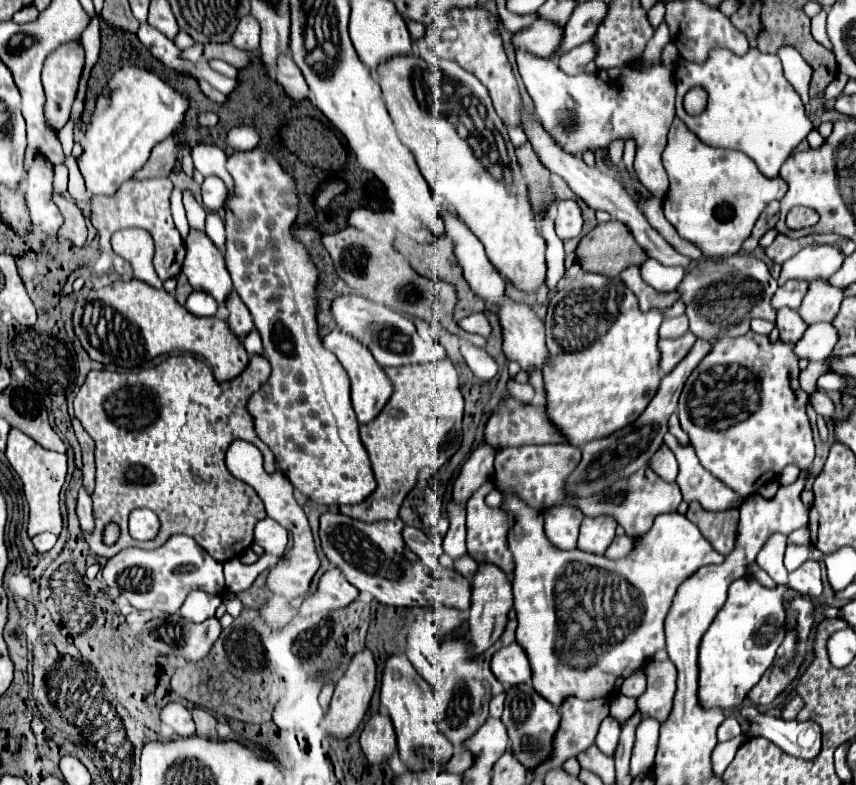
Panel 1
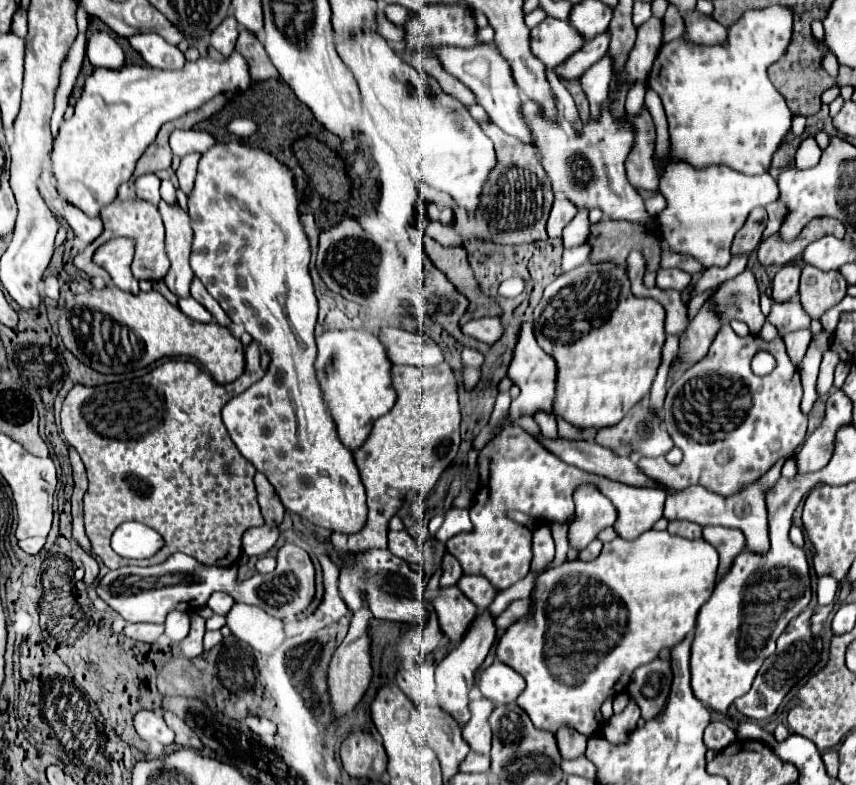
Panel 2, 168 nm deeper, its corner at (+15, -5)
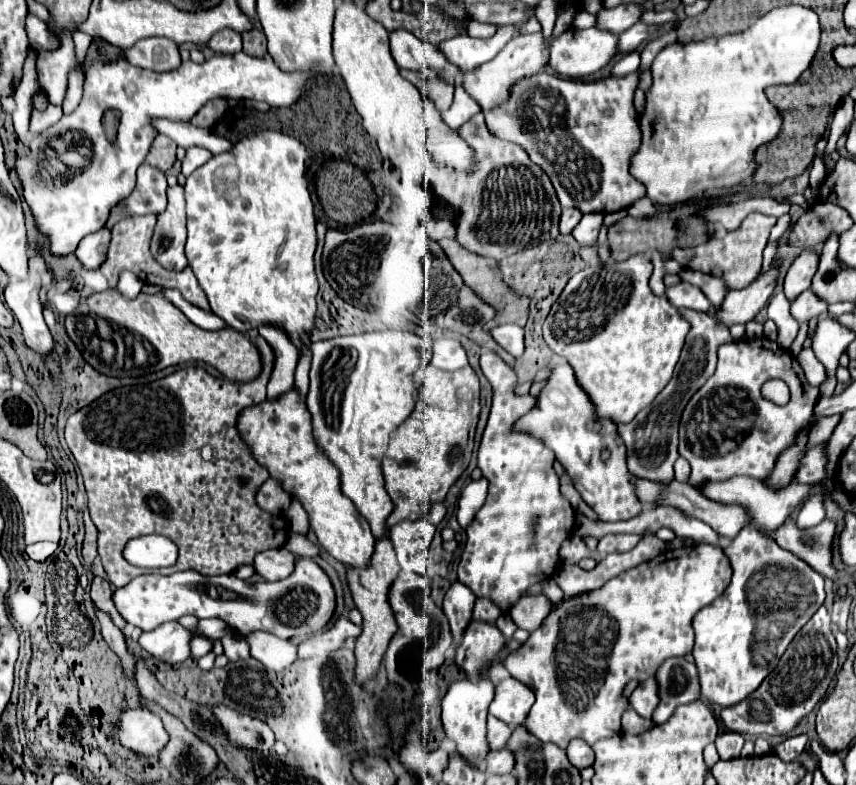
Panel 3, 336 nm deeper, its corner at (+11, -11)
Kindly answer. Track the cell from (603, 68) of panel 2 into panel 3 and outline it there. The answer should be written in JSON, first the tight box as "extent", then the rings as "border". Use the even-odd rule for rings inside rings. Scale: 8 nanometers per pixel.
{"extent":[613,53,641,75],"border":[[[629,53],[621,59],[617,59],[613,63],[613,75],[629,75],[629,73],[635,73],[639,69],[641,61],[639,61],[639,53]]]}

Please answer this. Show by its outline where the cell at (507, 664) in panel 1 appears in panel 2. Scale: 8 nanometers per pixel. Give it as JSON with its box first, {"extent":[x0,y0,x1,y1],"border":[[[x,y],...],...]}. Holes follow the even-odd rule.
{"extent":[479,661,525,703],"border":[[[495,661],[481,673],[479,689],[491,701],[511,703],[525,689],[525,679],[505,663]]]}

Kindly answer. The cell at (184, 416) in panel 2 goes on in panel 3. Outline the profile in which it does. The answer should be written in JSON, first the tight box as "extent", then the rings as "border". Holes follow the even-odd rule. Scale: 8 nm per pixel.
{"extent":[65,335,285,587],"border":[[[261,335],[257,337],[255,345],[259,347],[263,359],[263,371],[253,381],[233,383],[229,379],[217,379],[209,375],[203,367],[183,367],[143,387],[113,389],[67,419],[65,441],[81,469],[89,497],[89,515],[99,529],[99,555],[109,581],[115,587],[123,587],[137,575],[147,573],[145,569],[139,569],[123,559],[125,543],[147,533],[165,535],[179,547],[177,563],[161,569],[161,575],[187,569],[193,569],[201,575],[225,575],[233,573],[241,565],[253,565],[253,557],[257,553],[285,545],[285,517],[263,511],[255,501],[259,485],[267,479],[267,469],[253,459],[251,449],[237,431],[239,413],[245,407],[265,401],[265,387],[269,375],[273,373],[273,349],[269,349],[269,343],[265,343]],[[167,425],[171,433],[167,433]],[[145,435],[153,439],[149,445],[143,443]],[[163,439],[167,445],[163,445]],[[133,443],[137,445],[133,447]],[[203,445],[211,445],[213,449],[213,457],[209,461],[201,455]],[[241,479],[245,479],[245,483],[241,483]]]}

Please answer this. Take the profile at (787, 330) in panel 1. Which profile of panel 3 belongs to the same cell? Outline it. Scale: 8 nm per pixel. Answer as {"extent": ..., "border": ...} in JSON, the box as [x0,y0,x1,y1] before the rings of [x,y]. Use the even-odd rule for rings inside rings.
{"extent":[791,289,827,323],"border":[[[811,289],[803,291],[793,303],[791,303],[791,315],[803,323],[803,321],[809,321],[811,317],[817,317],[817,315],[823,315],[827,311],[827,303],[821,301]]]}

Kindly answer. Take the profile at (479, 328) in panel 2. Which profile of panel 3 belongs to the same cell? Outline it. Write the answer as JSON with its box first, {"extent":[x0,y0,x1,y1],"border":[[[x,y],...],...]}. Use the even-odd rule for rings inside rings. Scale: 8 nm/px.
{"extent":[491,325,525,357],"border":[[[501,325],[501,327],[495,327],[491,331],[493,339],[503,347],[507,349],[511,355],[519,357],[523,351],[525,351],[525,331],[523,327],[519,325]]]}

